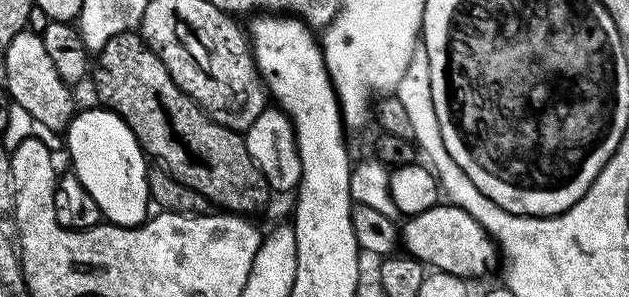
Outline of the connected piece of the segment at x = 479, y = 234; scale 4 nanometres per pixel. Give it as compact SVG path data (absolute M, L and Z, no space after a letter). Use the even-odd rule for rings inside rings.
M436 203L429 211L421 211L415 217L406 218L401 225L401 245L410 256L423 262L432 270L454 277L472 279L483 277L495 265L497 246L490 233L477 223L466 210L452 203ZM445 204L445 205L443 205Z

